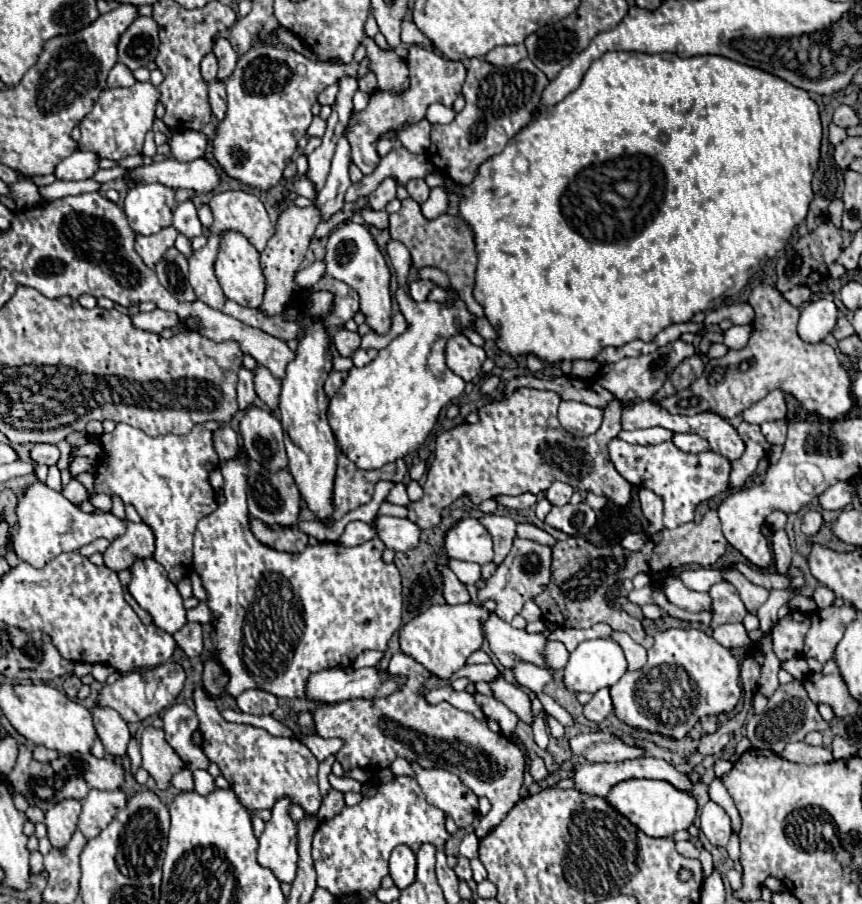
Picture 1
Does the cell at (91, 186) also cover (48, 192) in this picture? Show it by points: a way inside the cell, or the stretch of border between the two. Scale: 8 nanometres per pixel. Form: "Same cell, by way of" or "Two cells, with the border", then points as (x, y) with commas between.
Same cell, by way of (70, 188)

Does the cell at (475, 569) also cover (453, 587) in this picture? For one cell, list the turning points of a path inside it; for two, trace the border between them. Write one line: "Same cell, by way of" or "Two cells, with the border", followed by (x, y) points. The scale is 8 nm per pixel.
Two cells, with the border (448, 565), (448, 567), (457, 575), (457, 578), (459, 578), (459, 580), (466, 585)

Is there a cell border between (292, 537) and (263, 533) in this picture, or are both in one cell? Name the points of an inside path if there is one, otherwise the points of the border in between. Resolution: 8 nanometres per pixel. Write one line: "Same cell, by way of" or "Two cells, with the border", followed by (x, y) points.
Same cell, by way of (278, 534)

